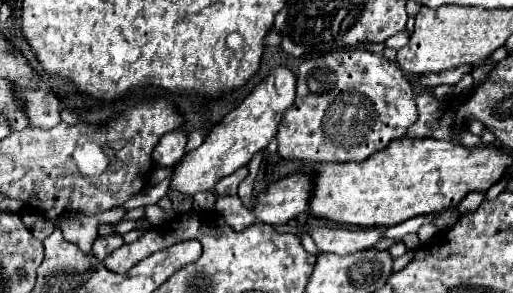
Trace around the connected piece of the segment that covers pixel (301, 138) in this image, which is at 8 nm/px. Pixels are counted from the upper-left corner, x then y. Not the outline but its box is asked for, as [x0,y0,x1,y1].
[275,49,419,163]

